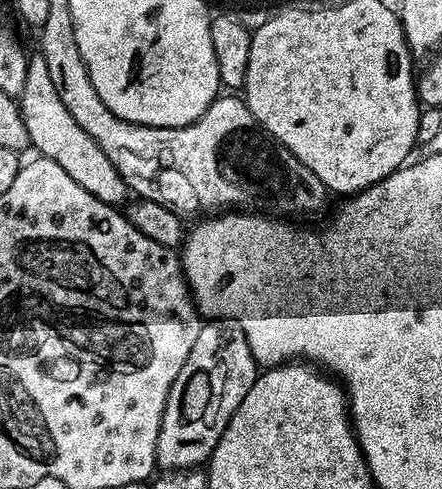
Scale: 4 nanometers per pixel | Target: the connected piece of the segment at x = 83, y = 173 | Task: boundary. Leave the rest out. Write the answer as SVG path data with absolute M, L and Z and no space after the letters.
M40 55L30 57L24 91L17 99L35 154L52 159L52 163L60 163L64 172L76 179L84 191L96 195L96 199L115 207L127 200L128 190L124 179L120 179L116 167L108 163L108 155L100 151L100 143L96 143L96 139L92 139L92 135L88 135L88 131L84 131L84 127L72 119L68 107L60 103L60 95L56 95L56 87L52 87L52 79L48 76L48 63Z

